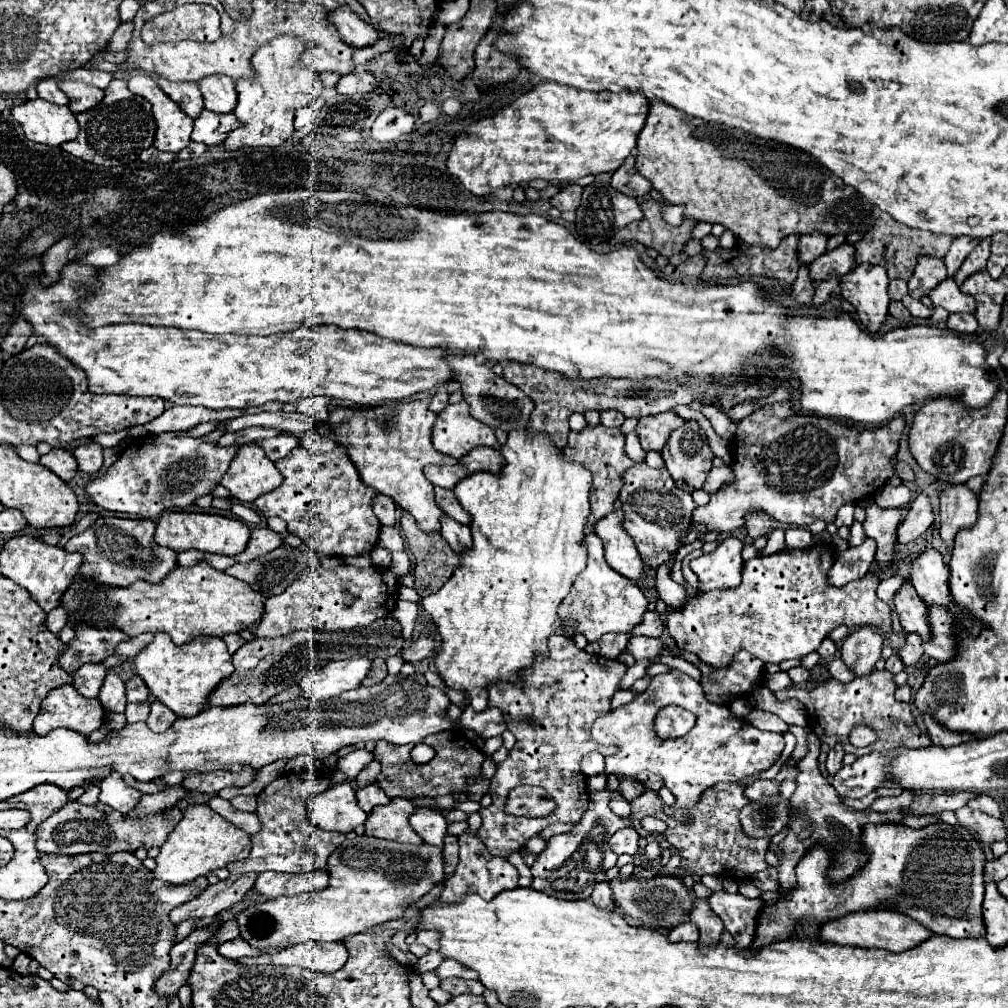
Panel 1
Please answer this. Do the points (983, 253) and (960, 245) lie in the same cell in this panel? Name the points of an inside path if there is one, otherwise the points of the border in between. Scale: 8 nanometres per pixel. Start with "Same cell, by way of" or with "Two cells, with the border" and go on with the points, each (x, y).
Two cells, with the border (954, 279), (955, 274), (963, 265), (965, 258), (967, 258), (967, 256), (980, 243)

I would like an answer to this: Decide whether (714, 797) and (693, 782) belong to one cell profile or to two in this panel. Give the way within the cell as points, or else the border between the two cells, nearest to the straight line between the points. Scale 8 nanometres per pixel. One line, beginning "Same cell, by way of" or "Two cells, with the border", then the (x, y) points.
Two cells, with the border (682, 823), (690, 823), (692, 821), (691, 810), (696, 807), (697, 802), (700, 802), (701, 796), (711, 786), (716, 786), (718, 783), (739, 783)

